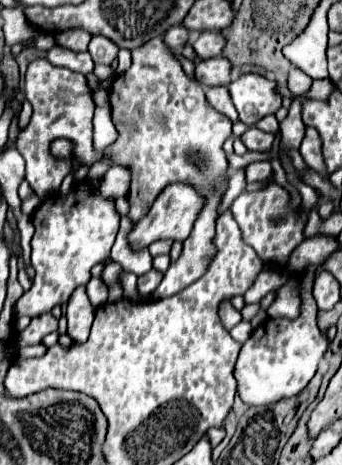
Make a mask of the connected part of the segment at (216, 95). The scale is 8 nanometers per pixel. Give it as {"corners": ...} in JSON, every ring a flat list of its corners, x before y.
{"corners":[[205,87,207,91,207,99,209,103,223,115,227,115,233,123,239,121,239,115,233,107,233,101,231,101,231,95,229,95,229,89,227,87]]}

